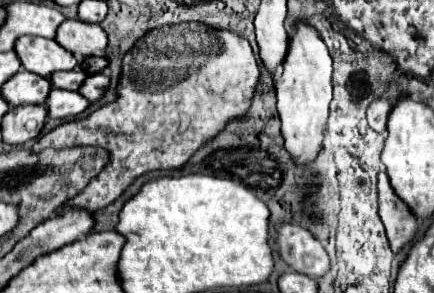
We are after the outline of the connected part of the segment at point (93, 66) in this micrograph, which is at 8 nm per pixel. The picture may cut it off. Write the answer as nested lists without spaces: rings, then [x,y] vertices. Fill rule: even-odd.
[[[86,58],[86,60],[80,64],[80,68],[82,68],[86,74],[102,72],[106,66],[108,66],[108,60],[106,60],[106,58]]]

